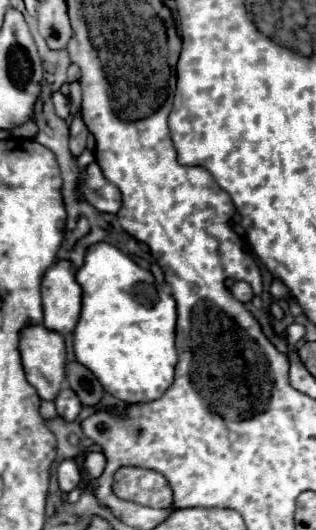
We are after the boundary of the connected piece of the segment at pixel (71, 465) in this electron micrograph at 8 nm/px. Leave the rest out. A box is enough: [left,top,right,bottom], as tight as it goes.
[57,460,81,492]

